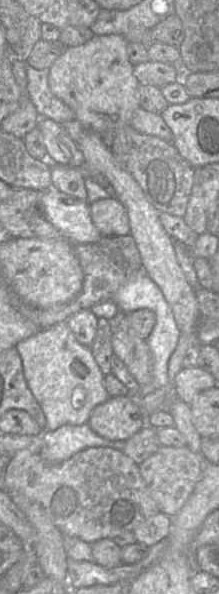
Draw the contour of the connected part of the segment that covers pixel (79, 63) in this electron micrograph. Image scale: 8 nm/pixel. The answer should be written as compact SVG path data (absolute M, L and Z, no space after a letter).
M95 35L85 44L67 47L49 73L49 87L75 113L90 132L102 135L106 130L131 125L133 112L140 107L139 82L128 58L128 42L122 35Z

